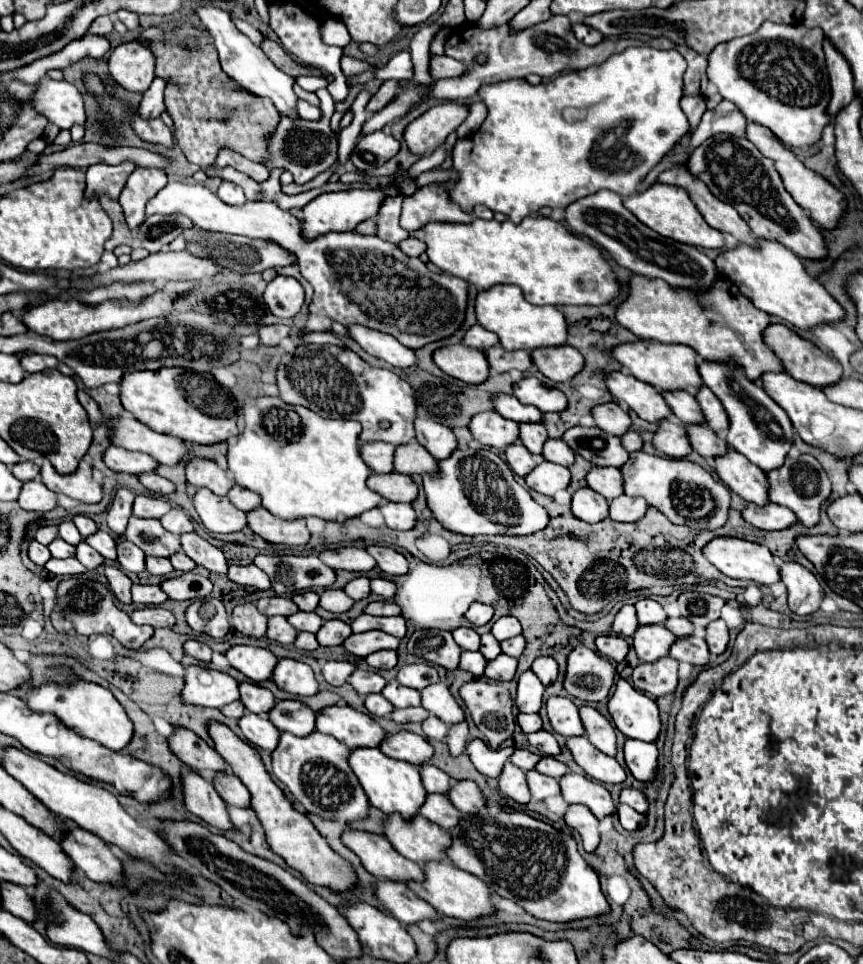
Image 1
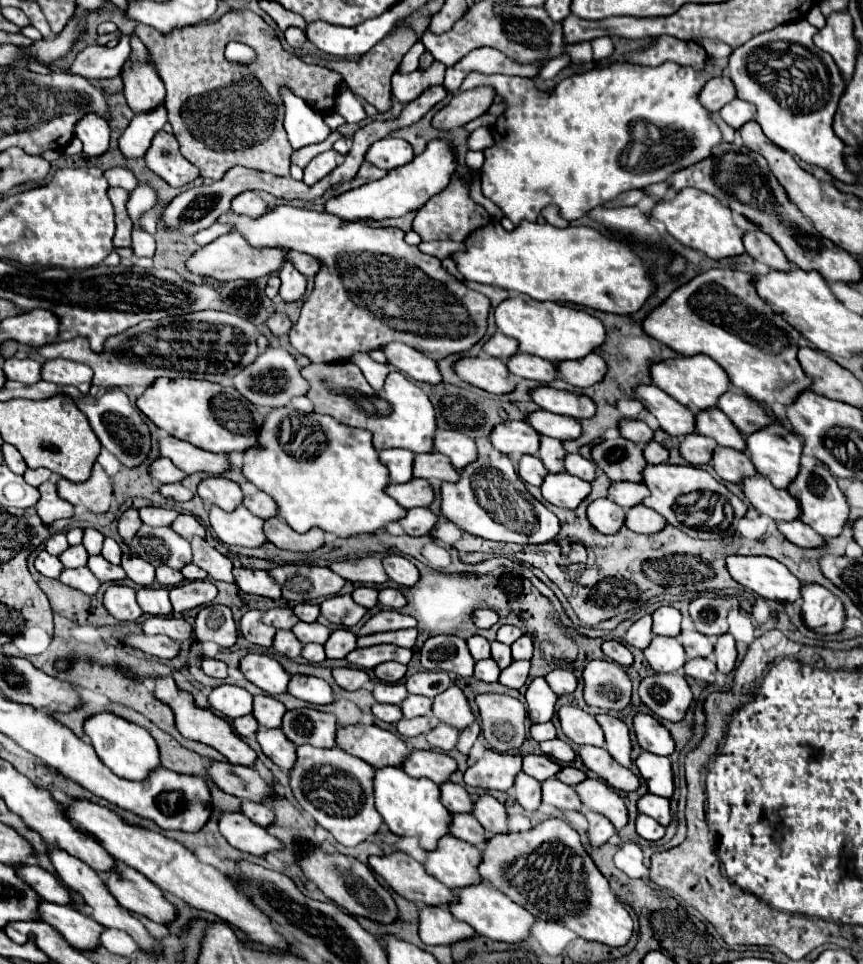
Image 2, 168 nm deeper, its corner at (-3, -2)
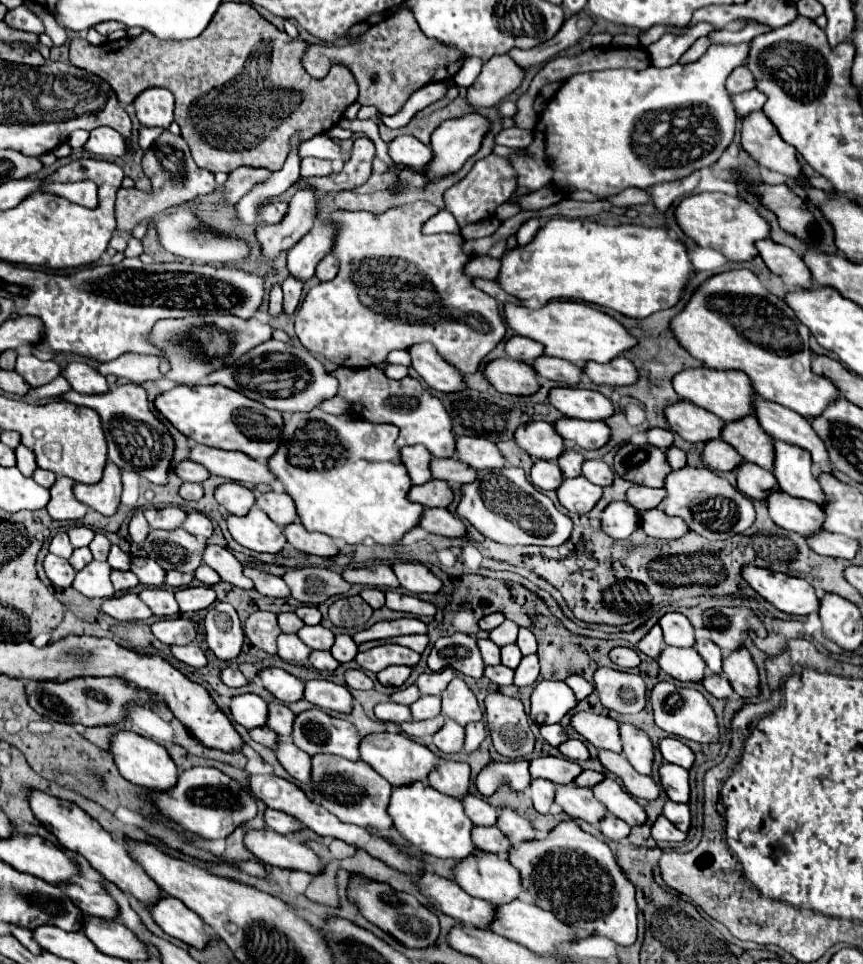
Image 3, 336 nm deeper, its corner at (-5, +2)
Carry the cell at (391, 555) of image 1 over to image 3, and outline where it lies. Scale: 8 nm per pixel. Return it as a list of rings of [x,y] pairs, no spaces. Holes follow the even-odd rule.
[[[396,563],[394,573],[404,589],[410,593],[438,593],[442,589],[442,581],[426,567],[420,563]]]

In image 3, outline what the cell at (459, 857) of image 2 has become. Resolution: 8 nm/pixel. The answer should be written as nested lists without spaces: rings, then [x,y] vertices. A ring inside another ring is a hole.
[[[484,851],[468,857],[468,861],[460,861],[454,875],[466,893],[494,905],[510,903],[526,891],[518,869],[514,869],[506,859]]]

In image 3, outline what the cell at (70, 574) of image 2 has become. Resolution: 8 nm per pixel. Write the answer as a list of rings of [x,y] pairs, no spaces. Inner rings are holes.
[[[92,561],[82,571],[76,573],[76,581],[72,583],[72,587],[90,599],[114,597],[116,591],[110,583],[110,571],[112,567],[108,563]]]

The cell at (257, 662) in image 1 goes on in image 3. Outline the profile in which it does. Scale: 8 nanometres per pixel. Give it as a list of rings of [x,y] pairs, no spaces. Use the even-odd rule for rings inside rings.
[[[276,667],[262,669],[258,673],[258,679],[282,703],[294,703],[304,699],[304,683],[294,675],[286,673],[284,669],[276,669]]]

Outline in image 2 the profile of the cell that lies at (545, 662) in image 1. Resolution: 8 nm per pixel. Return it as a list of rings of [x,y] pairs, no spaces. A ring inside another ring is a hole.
[[[552,669],[546,677],[544,677],[550,685],[550,689],[556,693],[556,695],[566,695],[566,693],[572,693],[576,689],[576,677],[572,675],[570,669]]]

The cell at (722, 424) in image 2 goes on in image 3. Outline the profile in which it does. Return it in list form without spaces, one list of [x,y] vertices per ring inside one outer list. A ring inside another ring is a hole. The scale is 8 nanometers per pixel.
[[[744,417],[744,421],[726,423],[722,439],[730,443],[746,461],[756,463],[766,471],[774,469],[772,437],[760,427],[756,417]]]

